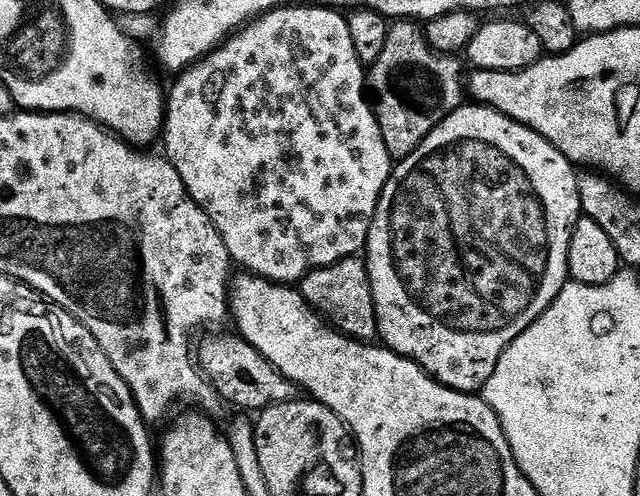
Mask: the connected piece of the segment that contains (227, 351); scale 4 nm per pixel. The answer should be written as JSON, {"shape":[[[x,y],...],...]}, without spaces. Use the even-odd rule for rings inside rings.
{"shape":[[[240,332],[217,333],[209,337],[199,349],[199,365],[204,374],[229,401],[235,401],[243,409],[264,411],[270,405],[282,405],[298,396],[299,389],[276,369],[264,355]]]}

